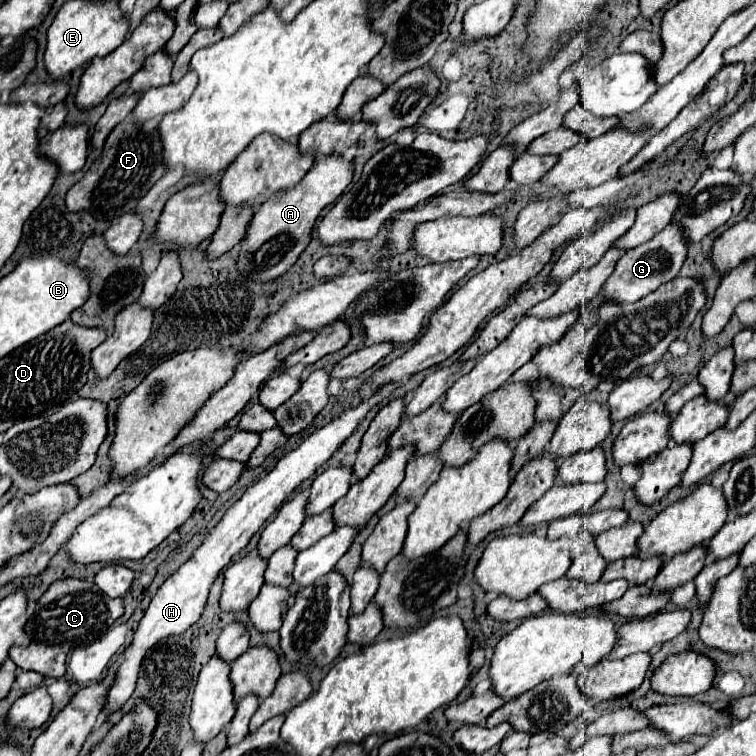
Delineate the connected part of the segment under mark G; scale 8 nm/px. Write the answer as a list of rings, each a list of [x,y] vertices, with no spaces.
[[[671,223],[661,233],[657,233],[653,239],[649,239],[647,243],[629,249],[619,259],[615,271],[605,281],[605,287],[603,287],[601,293],[605,297],[609,297],[613,301],[621,301],[621,303],[623,301],[625,303],[639,301],[641,297],[655,291],[659,285],[675,279],[683,261],[685,261],[685,257],[687,257],[687,239],[683,235],[683,227],[677,225],[677,223]]]

